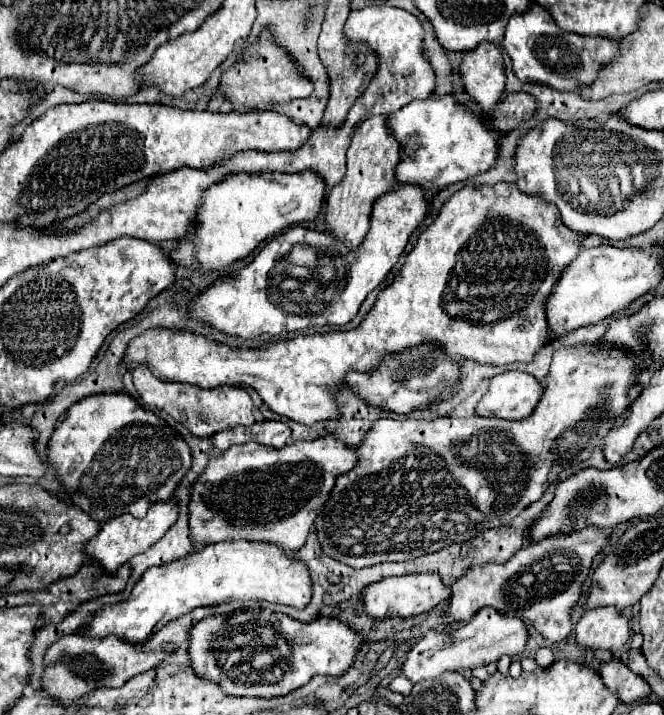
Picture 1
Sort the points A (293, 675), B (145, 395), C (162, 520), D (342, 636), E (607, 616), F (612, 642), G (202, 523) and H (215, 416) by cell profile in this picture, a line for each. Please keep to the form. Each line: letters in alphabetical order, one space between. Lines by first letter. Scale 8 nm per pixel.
A D
B H
C
E F
G

